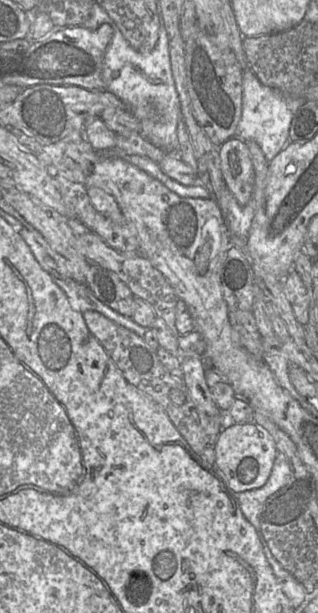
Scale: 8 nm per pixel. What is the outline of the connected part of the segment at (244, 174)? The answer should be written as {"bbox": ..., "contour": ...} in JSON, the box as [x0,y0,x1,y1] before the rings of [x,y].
{"bbox":[218,136,255,206],"contour":[[[234,136],[224,142],[218,150],[227,188],[241,206],[247,205],[253,195],[255,173],[245,141]]]}

